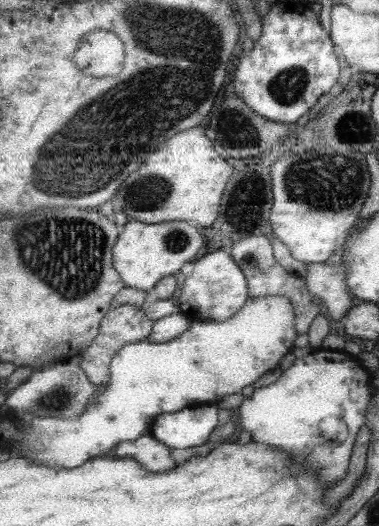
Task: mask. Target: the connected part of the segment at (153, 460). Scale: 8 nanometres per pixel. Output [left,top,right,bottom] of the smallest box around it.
[114,433,174,473]

